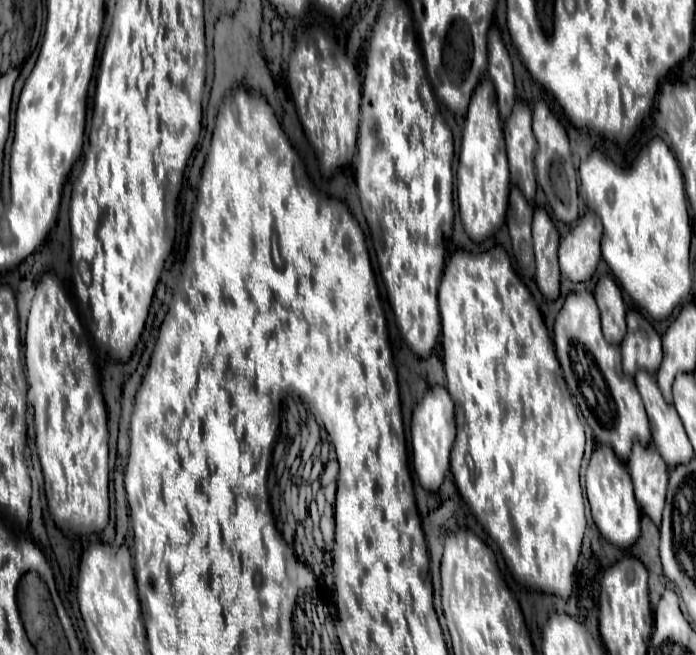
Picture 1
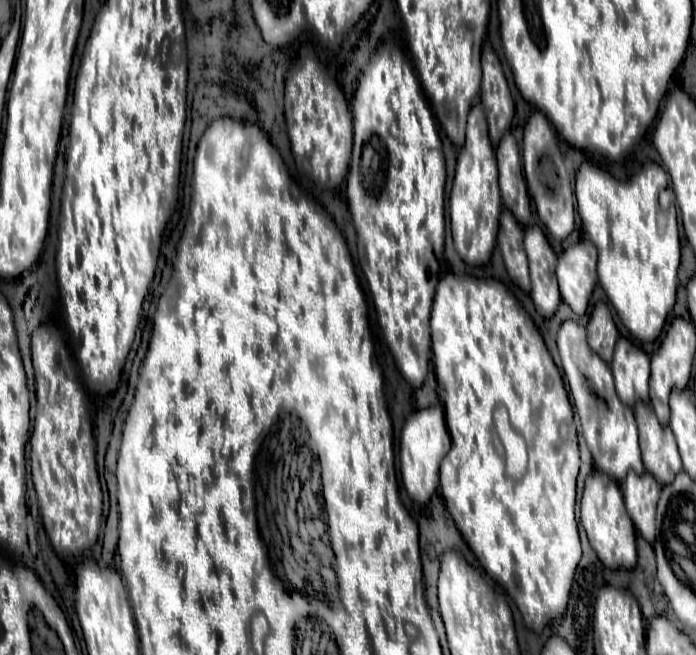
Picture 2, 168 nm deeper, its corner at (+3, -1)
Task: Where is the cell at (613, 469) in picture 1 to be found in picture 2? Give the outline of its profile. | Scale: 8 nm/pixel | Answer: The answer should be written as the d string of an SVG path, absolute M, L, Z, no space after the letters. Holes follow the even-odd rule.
M594 470L586 480L580 502L580 522L586 530L590 546L606 568L632 570L636 566L636 530L626 514L622 492L616 482L610 482L610 478L606 478L606 474L598 474L598 470Z

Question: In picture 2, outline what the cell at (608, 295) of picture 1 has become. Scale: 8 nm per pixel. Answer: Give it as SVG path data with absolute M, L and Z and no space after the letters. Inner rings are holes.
M604 302L596 304L596 308L590 316L590 322L586 326L586 332L588 332L590 350L594 354L598 354L606 364L610 364L614 344L618 340L618 330L616 330L612 314Z

